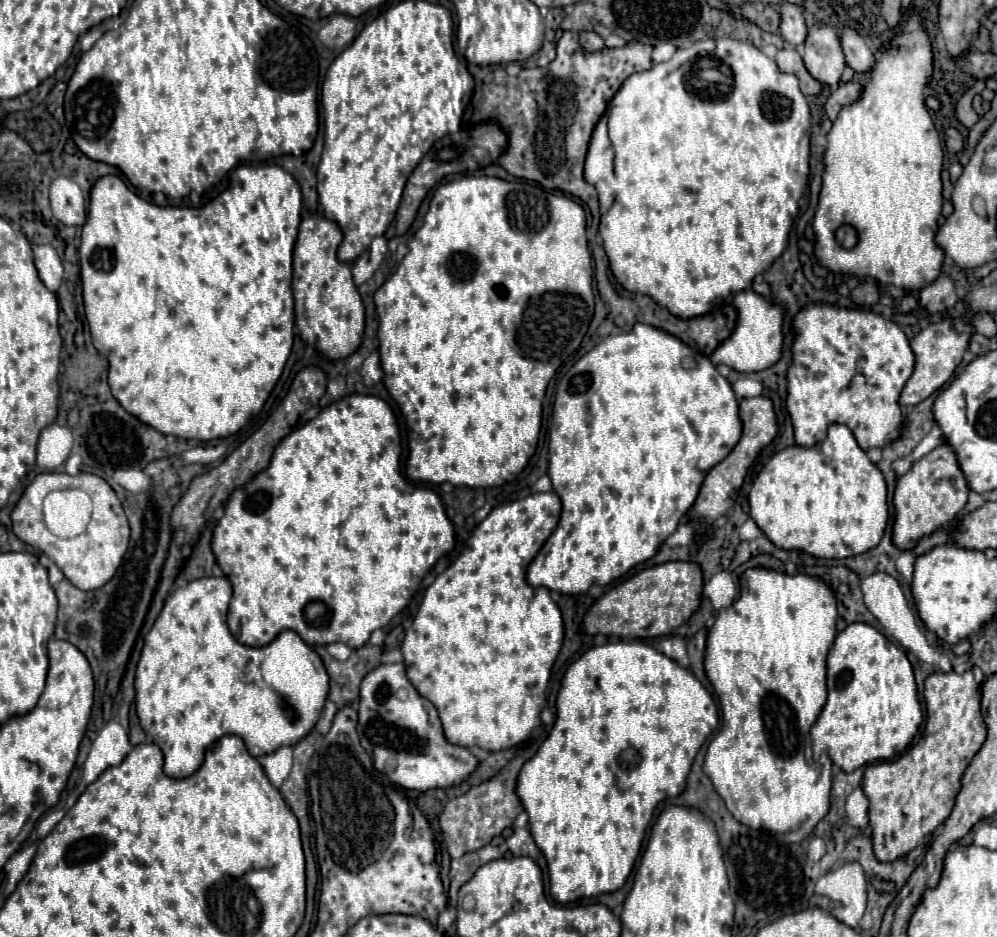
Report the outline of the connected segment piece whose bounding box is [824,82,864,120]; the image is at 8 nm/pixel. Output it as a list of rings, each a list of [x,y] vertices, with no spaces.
[[[846,82],[846,84],[840,84],[838,90],[830,94],[830,98],[828,98],[826,106],[824,106],[828,118],[830,118],[830,120],[836,120],[838,112],[840,112],[844,106],[854,104],[854,102],[860,98],[862,90],[864,90],[864,88],[862,88],[862,84],[858,84],[858,82]]]

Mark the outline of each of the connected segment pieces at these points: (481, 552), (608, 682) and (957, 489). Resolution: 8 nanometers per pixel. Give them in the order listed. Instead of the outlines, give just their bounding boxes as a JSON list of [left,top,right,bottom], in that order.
[[402,492,564,752],[516,642,718,904],[892,444,968,550]]

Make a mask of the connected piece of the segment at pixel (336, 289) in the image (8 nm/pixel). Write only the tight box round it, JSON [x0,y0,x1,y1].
[292,212,364,360]

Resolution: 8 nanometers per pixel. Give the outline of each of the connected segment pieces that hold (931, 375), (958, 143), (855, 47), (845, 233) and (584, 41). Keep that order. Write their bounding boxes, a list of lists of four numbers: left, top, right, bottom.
[[898,318,974,408],[946,128,964,154],[840,28,874,74],[836,224,858,248],[580,32,604,52]]

